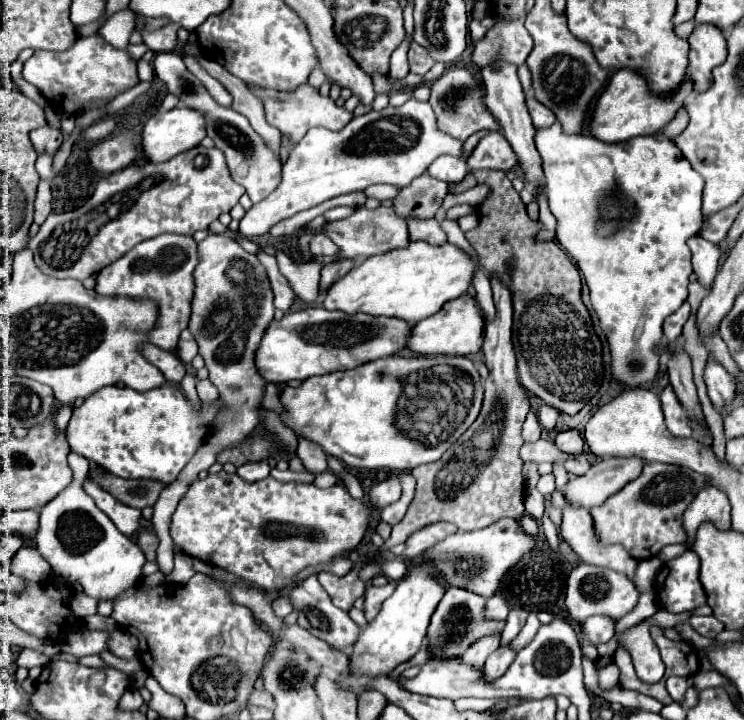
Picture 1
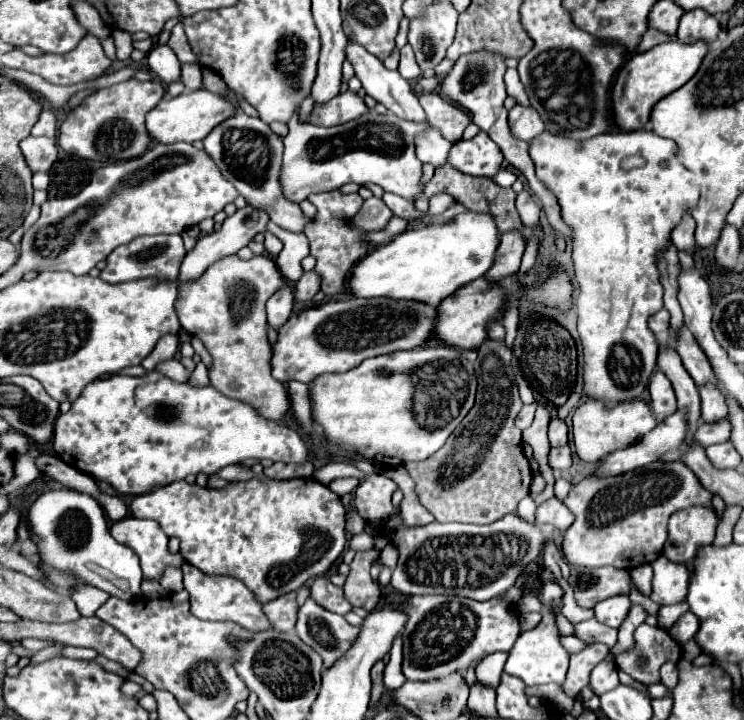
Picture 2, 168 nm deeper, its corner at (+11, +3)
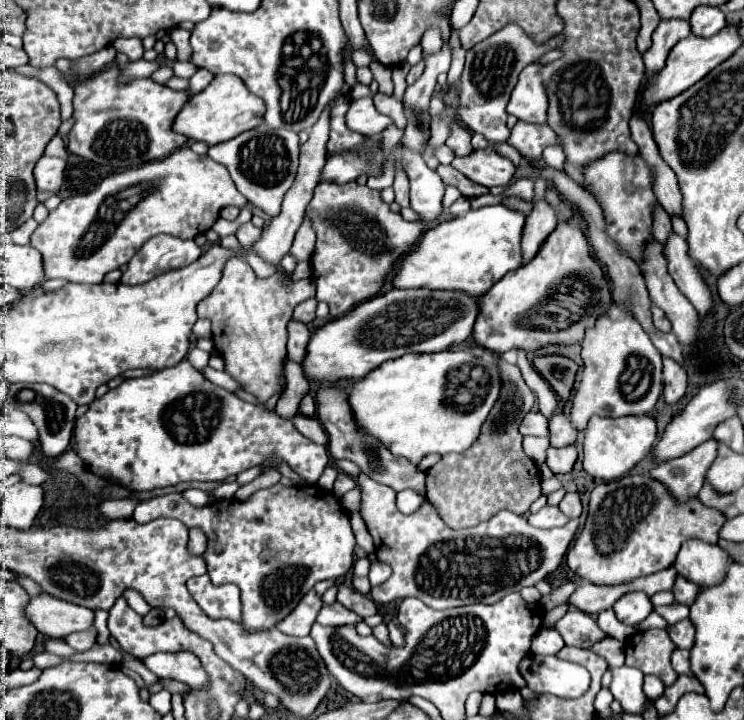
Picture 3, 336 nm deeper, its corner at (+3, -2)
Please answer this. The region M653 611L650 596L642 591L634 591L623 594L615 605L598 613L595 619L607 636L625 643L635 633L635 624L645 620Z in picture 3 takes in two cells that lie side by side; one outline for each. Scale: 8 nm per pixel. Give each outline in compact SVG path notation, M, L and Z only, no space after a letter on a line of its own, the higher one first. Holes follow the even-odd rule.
M642 591L623 594L612 608L618 621L633 627L635 627L635 624L645 620L654 611L654 605L650 600L650 596L647 596Z
M607 608L595 616L599 628L607 634L609 637L613 637L620 642L626 642L627 638L631 637L635 633L636 628L624 624L624 622L618 621L618 618L613 608Z

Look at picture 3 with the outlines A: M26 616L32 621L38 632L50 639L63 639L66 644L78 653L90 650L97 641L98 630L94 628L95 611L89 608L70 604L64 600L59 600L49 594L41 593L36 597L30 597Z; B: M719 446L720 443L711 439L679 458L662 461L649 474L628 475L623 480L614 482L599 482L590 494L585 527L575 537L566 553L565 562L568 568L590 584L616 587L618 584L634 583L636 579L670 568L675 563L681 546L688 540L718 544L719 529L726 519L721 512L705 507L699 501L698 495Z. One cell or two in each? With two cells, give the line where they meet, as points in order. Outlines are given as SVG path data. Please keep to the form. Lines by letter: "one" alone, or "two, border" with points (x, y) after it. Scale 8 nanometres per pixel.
A: two, border (93, 626), (69, 633), (63, 639)
B: two, border (648, 474), (661, 483), (669, 495), (679, 504), (685, 503), (690, 499), (697, 499)

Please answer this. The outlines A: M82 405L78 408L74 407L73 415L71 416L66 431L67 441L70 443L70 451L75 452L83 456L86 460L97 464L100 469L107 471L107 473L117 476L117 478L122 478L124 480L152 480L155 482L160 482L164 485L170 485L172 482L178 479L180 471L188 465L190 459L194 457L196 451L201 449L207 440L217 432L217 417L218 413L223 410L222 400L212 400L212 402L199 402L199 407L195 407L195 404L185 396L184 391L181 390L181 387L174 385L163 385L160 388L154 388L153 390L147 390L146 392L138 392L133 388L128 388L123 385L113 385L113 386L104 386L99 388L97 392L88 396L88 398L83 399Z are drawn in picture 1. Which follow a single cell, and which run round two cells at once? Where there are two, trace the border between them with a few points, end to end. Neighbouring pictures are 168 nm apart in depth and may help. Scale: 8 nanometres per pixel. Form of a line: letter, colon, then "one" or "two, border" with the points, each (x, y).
A: one

